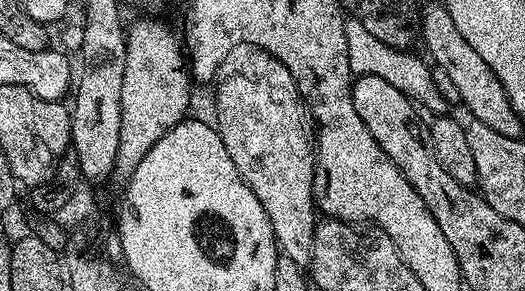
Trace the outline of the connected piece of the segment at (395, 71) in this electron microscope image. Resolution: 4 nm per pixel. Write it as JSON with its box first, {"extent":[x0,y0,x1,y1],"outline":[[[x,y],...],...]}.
{"extent":[344,18,449,114],"outline":[[[351,18],[345,19],[344,33],[346,34],[346,58],[350,58],[353,77],[382,78],[385,82],[390,82],[390,86],[402,90],[402,94],[406,94],[406,98],[419,105],[425,113],[428,111],[432,112],[431,114],[444,114],[449,111],[448,100],[440,93],[440,88],[432,77],[433,69],[424,68],[423,62],[418,57],[411,56],[413,54],[411,51],[386,46],[381,40],[374,38],[374,34],[370,34],[370,30],[362,26],[362,22]]]}

